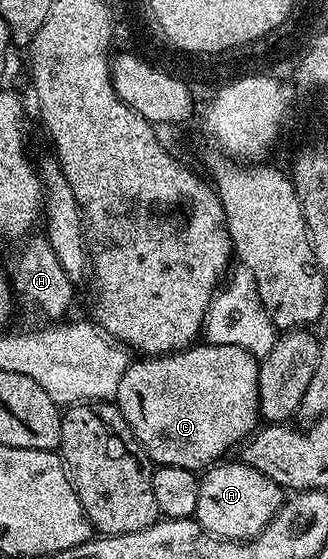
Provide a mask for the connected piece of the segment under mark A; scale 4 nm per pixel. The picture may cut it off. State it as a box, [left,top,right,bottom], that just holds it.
[193,462,284,540]

